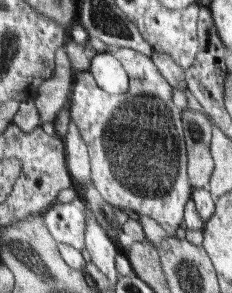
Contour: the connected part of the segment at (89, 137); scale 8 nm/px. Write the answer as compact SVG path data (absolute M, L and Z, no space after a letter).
M116 47L111 48L109 53L115 56L124 67L124 70L129 76L129 87L125 94L109 94L105 90L102 90L95 79L92 77L91 72L84 71L78 72L75 82L75 88L72 91L72 102L68 106L69 114L72 120L76 123L78 132L80 133L81 139L86 143L90 164L91 164L91 182L97 188L97 191L102 195L104 200L108 201L116 210L134 210L136 214L149 216L154 219L170 237L176 237L176 229L182 224L186 212L187 202L191 199L191 194L193 191L193 186L191 185L190 175L187 172L187 145L186 137L183 131L183 119L182 110L174 105L172 102L172 93L175 87L167 80L167 77L162 76L162 73L157 69L156 63L151 59L151 57L138 52L137 50L132 50L130 48Z

